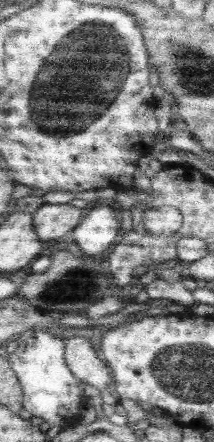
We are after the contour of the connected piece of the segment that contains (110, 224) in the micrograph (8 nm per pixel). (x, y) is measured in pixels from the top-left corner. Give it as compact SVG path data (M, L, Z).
M109 205L94 206L82 216L70 237L74 237L78 249L87 256L98 257L114 245L120 233L120 222L119 209Z

